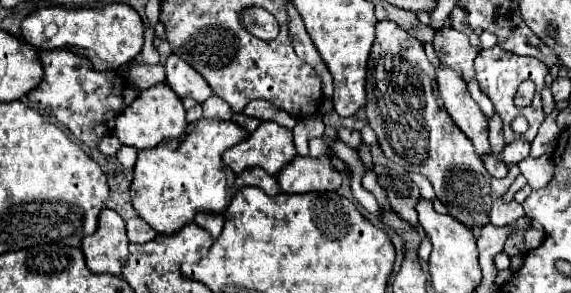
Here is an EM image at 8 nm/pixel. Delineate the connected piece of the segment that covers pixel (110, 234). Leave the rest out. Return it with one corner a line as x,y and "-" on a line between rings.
102,209
98,229
82,239
80,249
92,273
112,273
120,277
128,257
128,243
124,219
112,209

